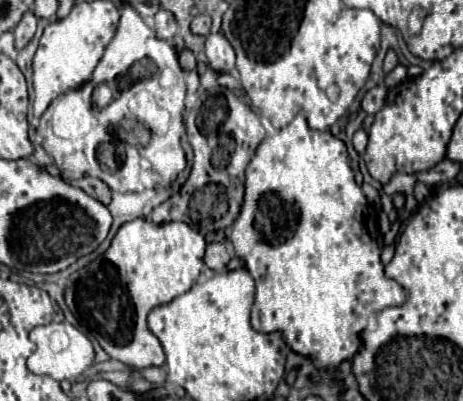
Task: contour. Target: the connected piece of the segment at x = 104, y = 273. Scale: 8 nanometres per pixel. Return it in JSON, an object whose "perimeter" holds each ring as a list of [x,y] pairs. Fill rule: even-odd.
{"perimeter":[[[134,219],[130,223],[124,223],[104,255],[84,257],[76,263],[76,271],[70,273],[66,285],[66,303],[74,317],[80,321],[80,325],[84,323],[86,331],[112,359],[118,359],[120,363],[134,369],[160,367],[166,361],[164,349],[160,341],[148,331],[146,317],[154,307],[170,303],[174,297],[186,293],[194,285],[204,265],[204,247],[206,241],[199,230],[180,221],[154,225],[148,219]]]}

